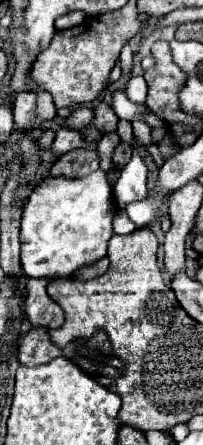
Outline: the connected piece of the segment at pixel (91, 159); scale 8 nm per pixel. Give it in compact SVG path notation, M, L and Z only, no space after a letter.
M77 148L67 152L54 162L50 173L53 176L67 176L67 178L79 178L95 172L99 168L99 156L93 150Z

